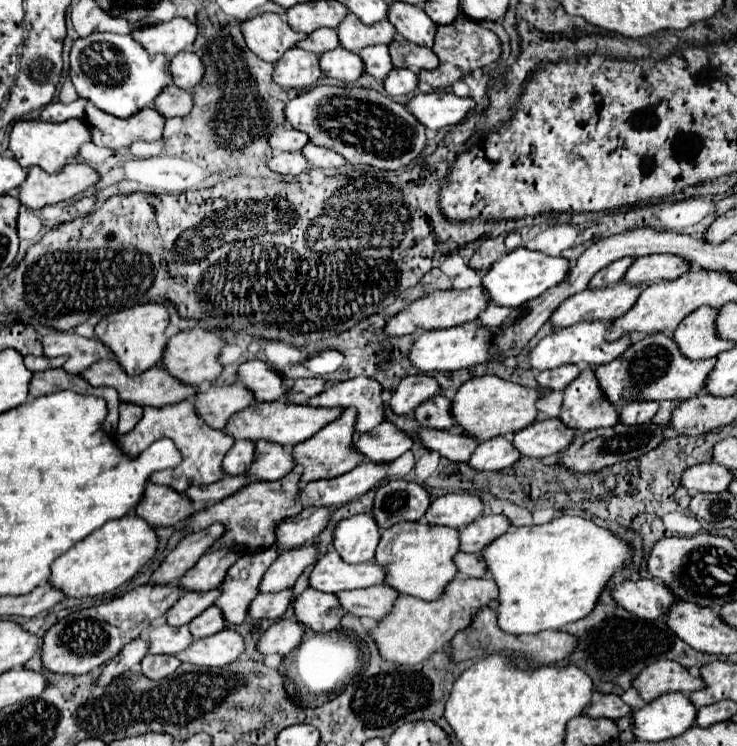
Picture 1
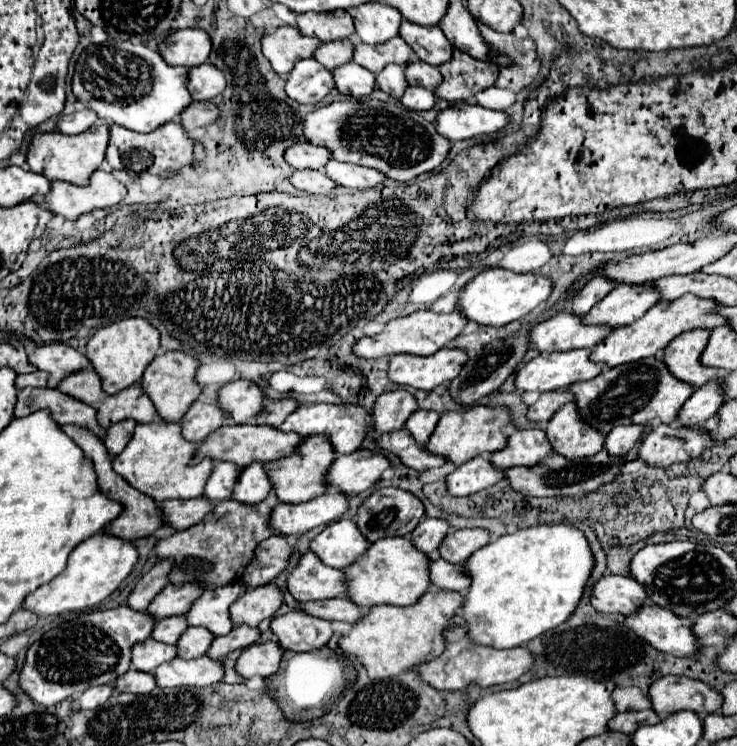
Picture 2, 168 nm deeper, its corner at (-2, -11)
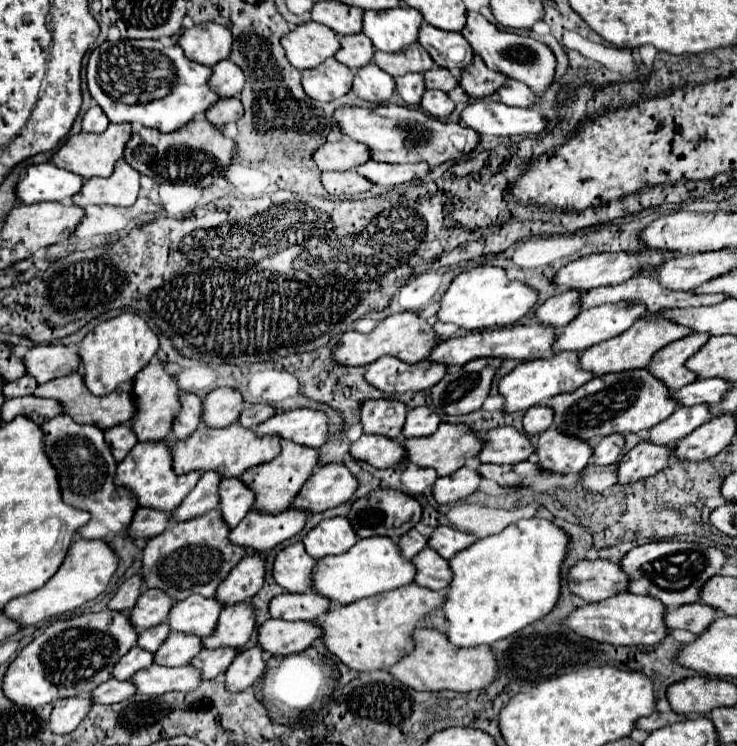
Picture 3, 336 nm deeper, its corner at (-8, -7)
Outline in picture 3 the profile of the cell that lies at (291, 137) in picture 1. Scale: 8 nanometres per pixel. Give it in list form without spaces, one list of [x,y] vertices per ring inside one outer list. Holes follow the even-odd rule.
[[[342,139],[338,143],[326,143],[314,153],[314,161],[322,171],[352,171],[364,165],[368,159],[370,159],[370,149],[364,143],[358,143],[352,139]]]

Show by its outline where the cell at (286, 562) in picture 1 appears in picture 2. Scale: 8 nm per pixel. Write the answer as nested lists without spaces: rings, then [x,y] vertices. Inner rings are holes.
[[[266,583],[254,589],[246,589],[244,595],[230,607],[234,625],[258,625],[262,619],[272,617],[282,605],[282,591],[276,583]]]

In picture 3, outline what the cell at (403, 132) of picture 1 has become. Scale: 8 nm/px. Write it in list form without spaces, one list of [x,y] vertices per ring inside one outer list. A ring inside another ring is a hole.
[[[376,105],[376,107],[340,107],[336,111],[340,129],[354,141],[366,143],[374,161],[384,163],[418,163],[428,161],[432,167],[444,161],[458,161],[480,143],[480,135],[458,123],[442,123],[432,115],[424,115],[420,109],[408,109],[400,105]]]

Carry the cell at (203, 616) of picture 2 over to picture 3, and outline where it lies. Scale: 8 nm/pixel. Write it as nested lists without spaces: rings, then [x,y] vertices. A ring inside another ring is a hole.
[[[190,595],[184,601],[172,605],[168,613],[168,627],[176,633],[188,633],[204,637],[212,627],[216,627],[216,619],[222,611],[222,605],[214,599],[204,599],[200,595]]]

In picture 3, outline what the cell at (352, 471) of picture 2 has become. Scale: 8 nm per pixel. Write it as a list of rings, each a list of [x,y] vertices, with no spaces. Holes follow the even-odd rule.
[[[328,465],[314,471],[296,499],[290,503],[290,509],[306,511],[310,515],[338,507],[346,503],[356,491],[356,477],[346,465]]]

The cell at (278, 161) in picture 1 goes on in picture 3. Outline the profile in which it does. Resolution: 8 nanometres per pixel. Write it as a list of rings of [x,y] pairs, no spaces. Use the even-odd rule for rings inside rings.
[[[348,171],[348,173],[322,173],[322,183],[326,187],[326,191],[330,195],[336,197],[346,197],[346,195],[354,195],[354,193],[366,193],[372,189],[372,181],[368,181],[366,177],[358,175],[356,171]]]

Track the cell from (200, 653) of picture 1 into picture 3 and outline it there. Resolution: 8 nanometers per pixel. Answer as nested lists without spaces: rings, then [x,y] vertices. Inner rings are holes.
[[[146,667],[132,675],[130,683],[136,687],[138,695],[158,697],[168,691],[192,691],[202,679],[196,679],[196,671],[192,667]]]

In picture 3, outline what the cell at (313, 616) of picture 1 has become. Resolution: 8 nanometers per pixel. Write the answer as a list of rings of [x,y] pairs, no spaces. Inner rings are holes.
[[[268,619],[258,627],[258,645],[272,655],[300,653],[320,637],[320,627],[308,621]]]

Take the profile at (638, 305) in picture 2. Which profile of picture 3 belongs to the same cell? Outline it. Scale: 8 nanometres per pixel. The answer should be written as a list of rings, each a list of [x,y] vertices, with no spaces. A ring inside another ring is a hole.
[[[616,303],[616,307],[592,307],[588,311],[580,311],[574,321],[556,331],[556,339],[552,343],[552,353],[558,355],[562,351],[584,351],[596,343],[612,339],[624,333],[634,321],[636,315],[644,315],[644,307],[636,307],[636,303]]]

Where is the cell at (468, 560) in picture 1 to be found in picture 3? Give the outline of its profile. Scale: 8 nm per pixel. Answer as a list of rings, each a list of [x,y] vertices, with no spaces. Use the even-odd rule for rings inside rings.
[[[426,547],[416,557],[412,557],[412,563],[416,567],[414,583],[418,583],[420,587],[428,587],[438,593],[448,587],[448,579],[452,579],[452,573],[448,571],[448,561],[436,555],[436,551]]]

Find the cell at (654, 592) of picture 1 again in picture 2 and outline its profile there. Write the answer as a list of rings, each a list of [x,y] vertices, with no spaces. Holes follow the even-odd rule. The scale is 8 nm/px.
[[[620,575],[602,577],[592,593],[592,605],[600,613],[612,613],[620,617],[640,611],[646,599],[648,593],[636,579],[620,577]]]

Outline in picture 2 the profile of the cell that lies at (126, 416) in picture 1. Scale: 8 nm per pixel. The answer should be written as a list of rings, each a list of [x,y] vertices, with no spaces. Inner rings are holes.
[[[124,419],[124,421],[114,423],[114,425],[108,429],[108,437],[106,437],[104,445],[106,445],[106,449],[108,449],[110,455],[118,455],[118,453],[128,445],[128,441],[130,441],[132,435],[134,435],[134,427],[136,427],[136,425],[138,425],[138,423],[136,423],[134,419]]]

